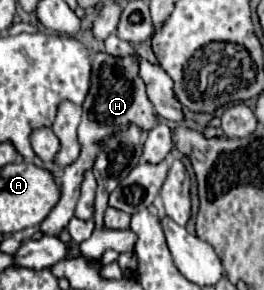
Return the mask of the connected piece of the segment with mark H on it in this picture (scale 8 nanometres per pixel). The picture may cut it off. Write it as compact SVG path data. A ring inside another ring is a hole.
M98 52L92 56L92 74L90 74L90 90L88 96L82 104L82 122L78 126L78 142L82 146L80 156L64 168L64 174L60 178L60 200L58 204L50 210L50 214L44 218L40 224L40 230L44 234L58 236L62 228L68 226L70 218L74 216L74 208L80 196L80 184L84 178L84 172L94 166L94 160L98 152L102 150L102 144L112 136L122 130L126 130L130 124L138 126L140 130L150 130L158 124L156 110L146 94L146 84L138 74L138 62L134 56L110 56L106 52Z

